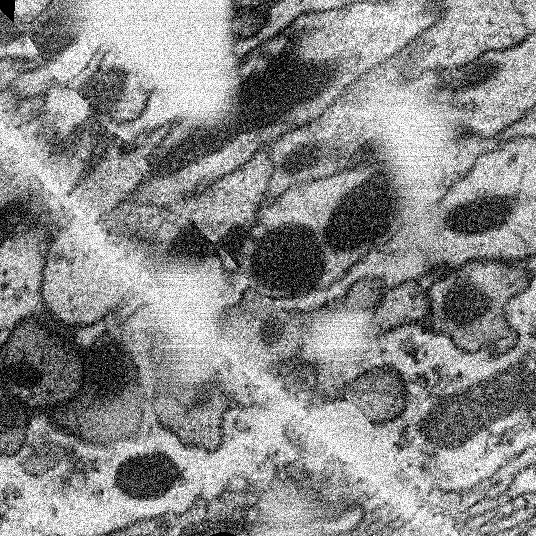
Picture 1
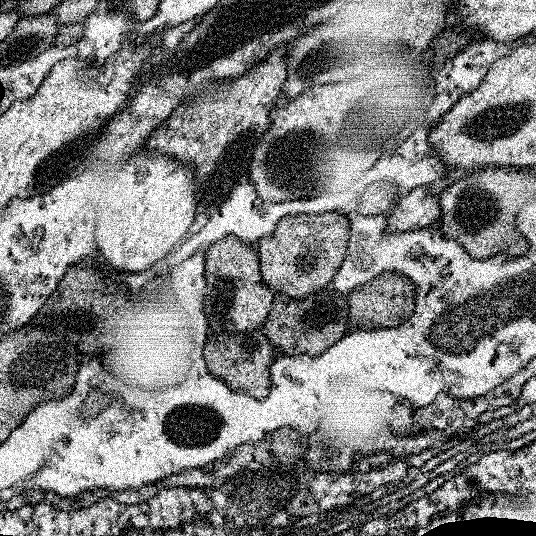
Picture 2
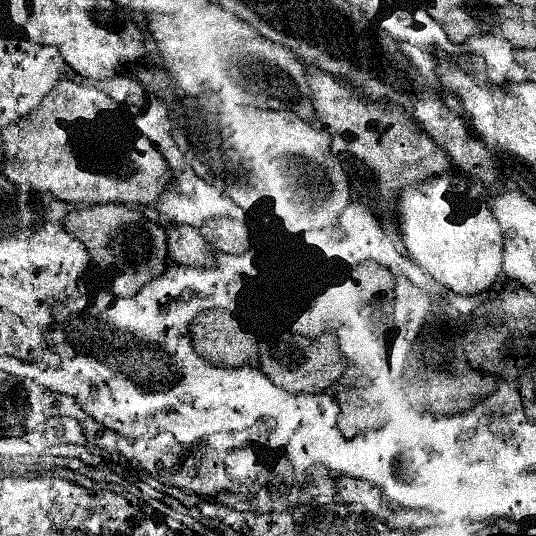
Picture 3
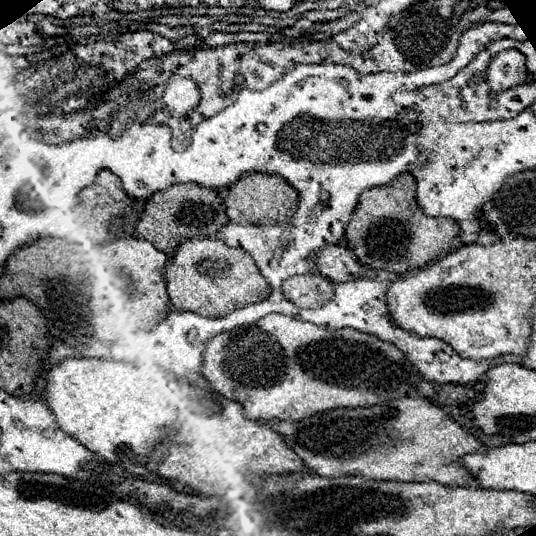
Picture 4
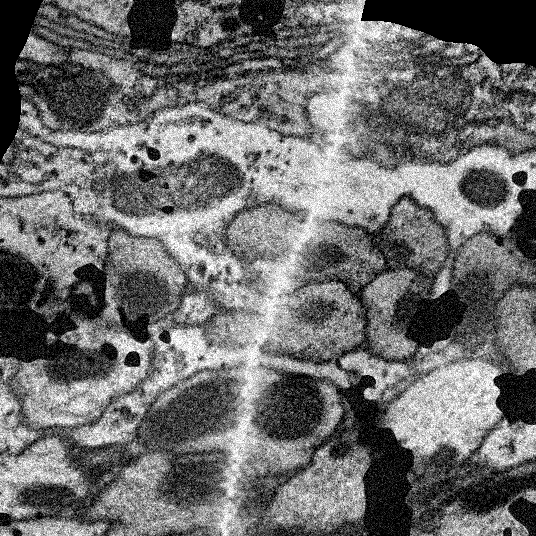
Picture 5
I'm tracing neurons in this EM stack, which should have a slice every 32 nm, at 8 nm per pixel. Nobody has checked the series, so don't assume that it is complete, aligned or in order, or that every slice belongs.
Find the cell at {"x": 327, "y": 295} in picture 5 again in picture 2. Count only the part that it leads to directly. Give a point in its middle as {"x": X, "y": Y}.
{"x": 301, "y": 255}

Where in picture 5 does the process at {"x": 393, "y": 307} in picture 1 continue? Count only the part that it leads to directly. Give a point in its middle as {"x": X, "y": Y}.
{"x": 195, "y": 308}

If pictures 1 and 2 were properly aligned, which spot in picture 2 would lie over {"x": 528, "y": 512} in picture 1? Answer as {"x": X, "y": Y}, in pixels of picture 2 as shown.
{"x": 534, "y": 421}

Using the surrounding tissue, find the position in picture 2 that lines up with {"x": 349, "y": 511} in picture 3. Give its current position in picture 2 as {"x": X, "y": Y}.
{"x": 257, "y": 470}

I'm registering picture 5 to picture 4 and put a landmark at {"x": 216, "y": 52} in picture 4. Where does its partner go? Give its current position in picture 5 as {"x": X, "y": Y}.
{"x": 281, "y": 76}

